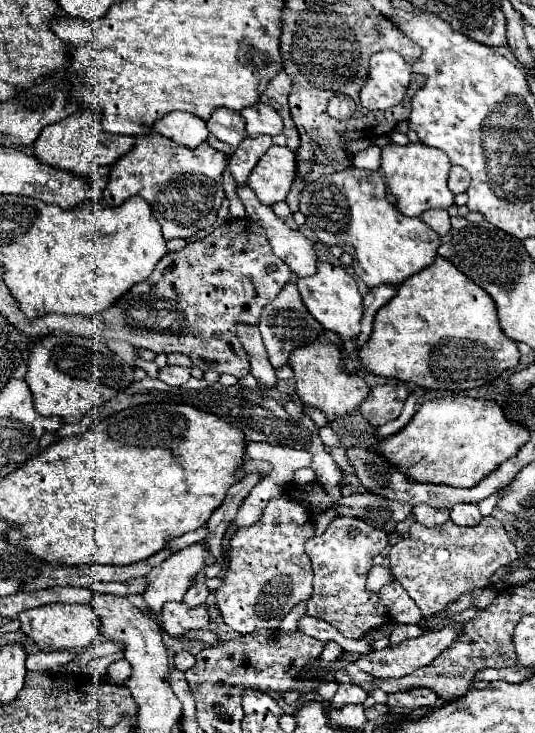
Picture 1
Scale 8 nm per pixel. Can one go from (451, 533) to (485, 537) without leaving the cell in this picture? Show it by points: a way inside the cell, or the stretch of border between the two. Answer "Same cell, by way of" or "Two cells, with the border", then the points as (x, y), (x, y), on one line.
Same cell, by way of (467, 541)

